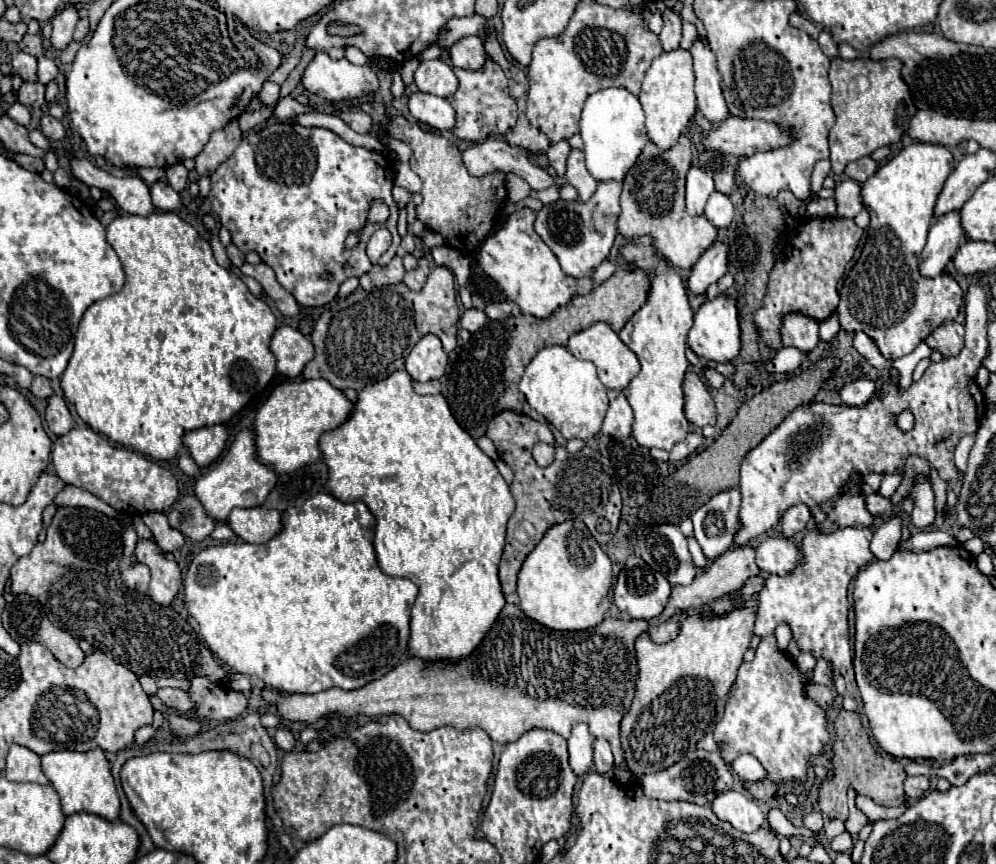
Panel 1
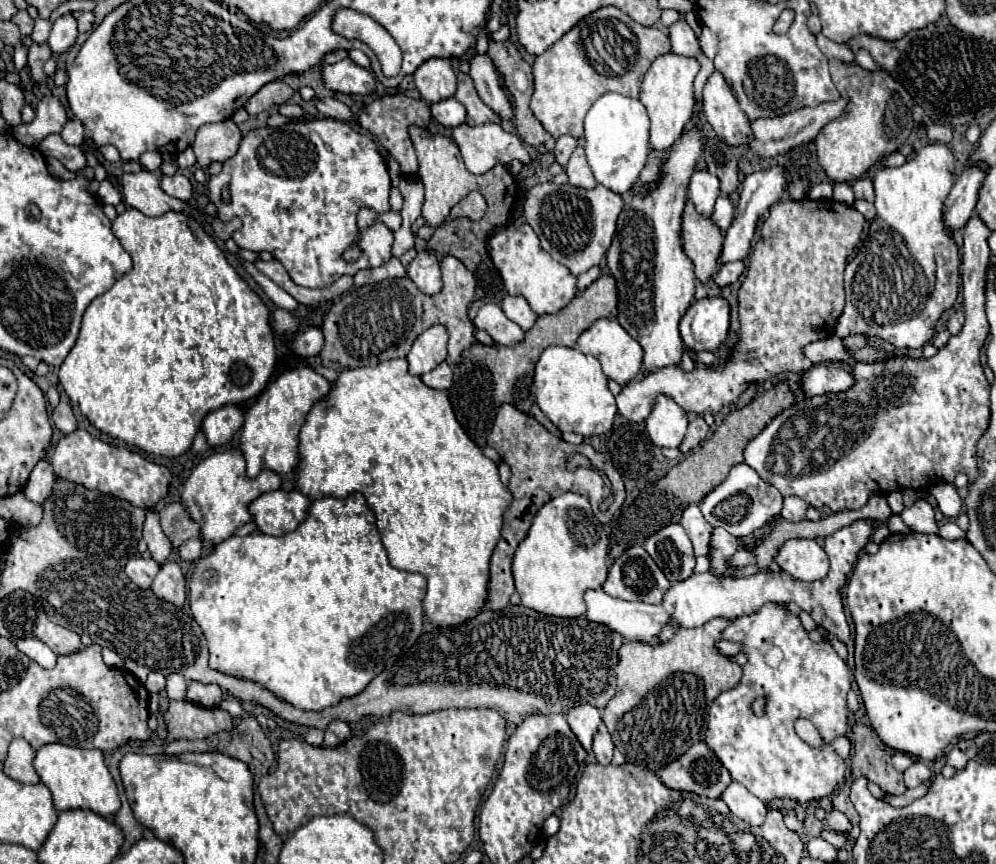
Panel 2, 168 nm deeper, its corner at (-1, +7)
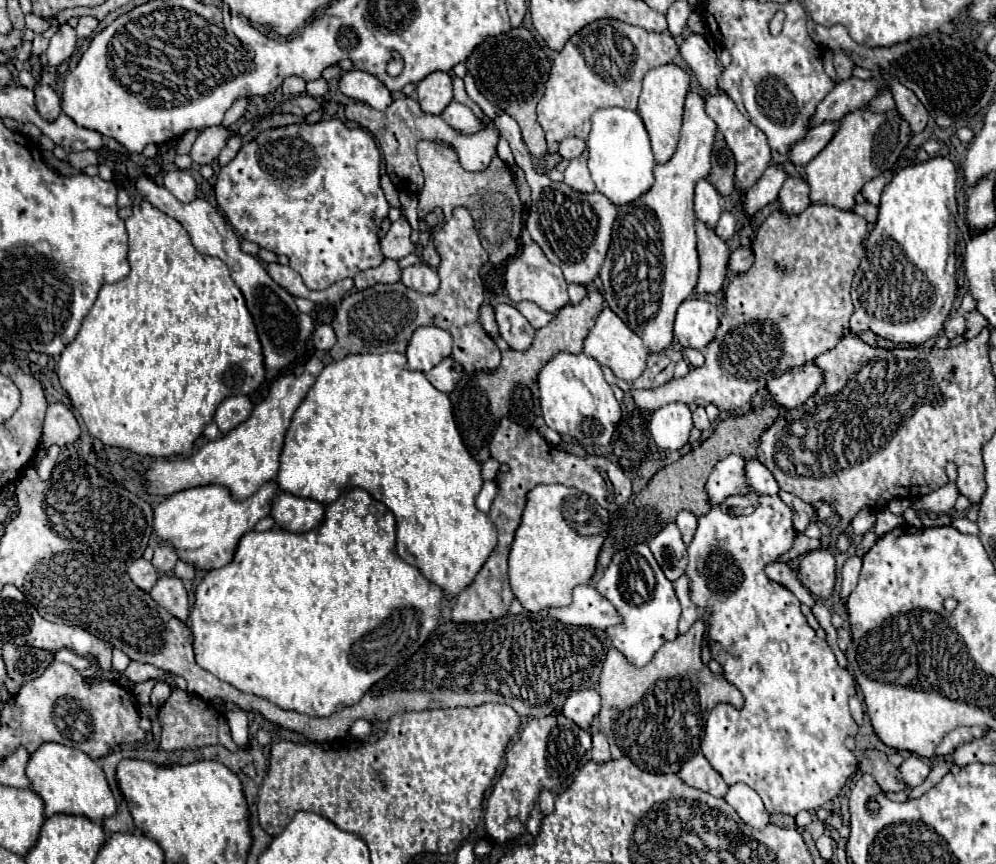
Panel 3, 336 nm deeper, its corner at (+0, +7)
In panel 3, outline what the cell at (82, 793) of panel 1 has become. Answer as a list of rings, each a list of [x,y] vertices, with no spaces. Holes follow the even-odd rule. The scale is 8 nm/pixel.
[[[43,743],[31,755],[25,775],[31,781],[31,789],[45,803],[45,817],[51,817],[57,813],[83,815],[83,817],[99,823],[99,821],[115,815],[115,811],[117,811],[115,799],[107,785],[103,769],[79,749],[65,747],[61,743]]]

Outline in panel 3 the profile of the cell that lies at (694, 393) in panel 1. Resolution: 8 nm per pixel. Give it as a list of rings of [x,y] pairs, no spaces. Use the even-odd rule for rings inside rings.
[[[809,205],[799,217],[787,217],[781,211],[771,211],[751,241],[755,263],[749,271],[735,275],[725,289],[725,313],[719,317],[715,339],[703,349],[705,363],[691,369],[681,379],[671,379],[657,389],[635,389],[619,381],[623,391],[631,391],[639,409],[655,411],[671,401],[687,405],[715,405],[719,411],[735,413],[745,407],[751,397],[765,387],[767,375],[783,375],[785,371],[803,365],[823,351],[833,349],[849,331],[849,319],[855,311],[851,301],[851,279],[865,255],[863,239],[867,235],[867,221],[851,211],[841,211],[825,205]]]

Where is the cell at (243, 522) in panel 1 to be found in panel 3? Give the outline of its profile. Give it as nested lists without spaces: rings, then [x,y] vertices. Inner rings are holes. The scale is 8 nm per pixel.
[[[277,493],[271,507],[271,517],[275,519],[275,523],[281,529],[293,531],[293,533],[311,531],[323,521],[323,515],[325,515],[323,503],[295,497],[289,493]]]

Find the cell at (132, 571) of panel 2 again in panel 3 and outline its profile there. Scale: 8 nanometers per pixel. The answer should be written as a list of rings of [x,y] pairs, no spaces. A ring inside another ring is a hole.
[[[143,557],[141,559],[137,559],[131,567],[129,567],[129,577],[131,577],[131,581],[139,587],[139,589],[143,589],[143,591],[151,591],[151,587],[155,585],[155,581],[157,581],[157,571],[155,571],[155,567],[149,563],[149,561],[145,561]]]

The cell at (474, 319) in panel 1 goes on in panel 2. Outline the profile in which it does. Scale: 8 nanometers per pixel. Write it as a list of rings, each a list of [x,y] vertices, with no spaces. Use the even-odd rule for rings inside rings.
[[[486,303],[484,307],[480,307],[472,323],[474,327],[484,329],[500,345],[514,345],[524,339],[524,331],[516,323],[512,323],[496,303]]]

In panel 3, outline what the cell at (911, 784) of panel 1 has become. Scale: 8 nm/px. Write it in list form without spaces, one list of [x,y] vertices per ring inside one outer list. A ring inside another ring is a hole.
[[[909,755],[909,757],[901,763],[899,771],[901,771],[901,775],[903,775],[905,785],[913,789],[913,787],[917,787],[917,785],[921,785],[921,783],[925,781],[925,777],[929,775],[929,765],[927,765],[921,757]]]

